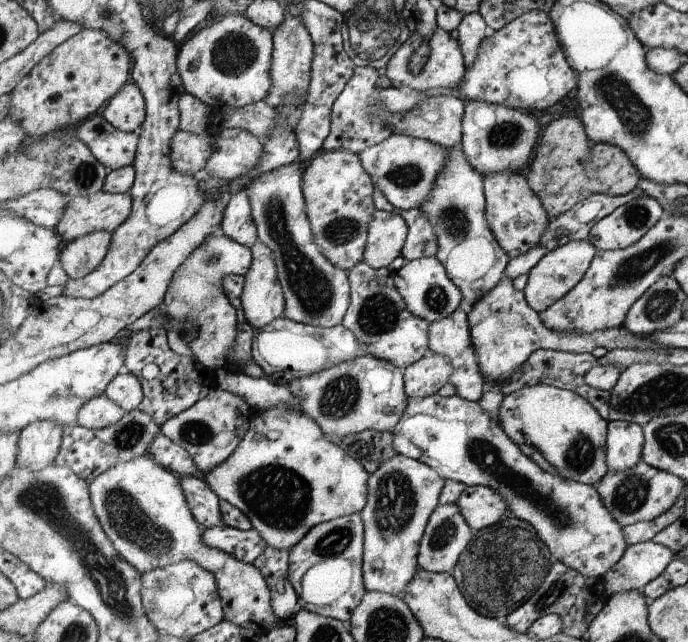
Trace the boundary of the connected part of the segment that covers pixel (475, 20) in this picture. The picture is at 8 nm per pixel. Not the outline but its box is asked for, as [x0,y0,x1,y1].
[458,12,490,67]

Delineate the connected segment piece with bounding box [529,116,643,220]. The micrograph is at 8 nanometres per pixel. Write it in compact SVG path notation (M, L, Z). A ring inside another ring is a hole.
M563 116L546 126L529 172L531 188L538 193L551 220L570 211L596 190L609 196L628 195L639 188L642 179L639 169L622 148L607 143L593 144L582 117L577 116ZM588 168L597 174L597 181L587 176Z

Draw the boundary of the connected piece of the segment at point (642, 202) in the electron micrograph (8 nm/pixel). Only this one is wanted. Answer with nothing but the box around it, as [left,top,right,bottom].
[589,196,666,251]

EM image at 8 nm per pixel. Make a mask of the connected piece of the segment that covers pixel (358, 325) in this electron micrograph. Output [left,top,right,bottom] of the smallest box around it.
[344,260,430,369]

